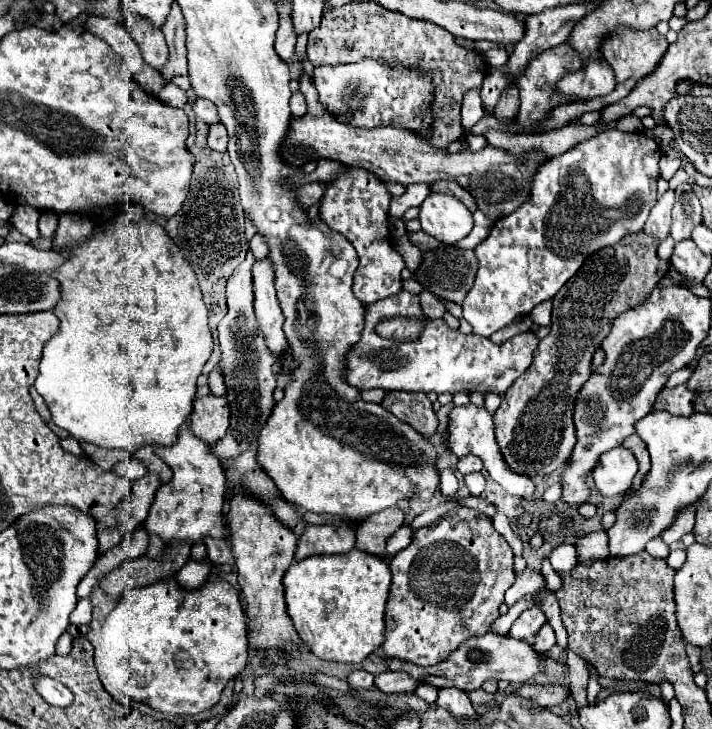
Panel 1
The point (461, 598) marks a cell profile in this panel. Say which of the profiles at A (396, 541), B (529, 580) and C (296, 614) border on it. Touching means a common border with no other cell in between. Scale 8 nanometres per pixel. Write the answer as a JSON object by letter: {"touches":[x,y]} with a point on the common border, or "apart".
{"A":{"touches":[403,548]},"B":{"touches":[509,588]},"C":{"touches":[386,603]}}

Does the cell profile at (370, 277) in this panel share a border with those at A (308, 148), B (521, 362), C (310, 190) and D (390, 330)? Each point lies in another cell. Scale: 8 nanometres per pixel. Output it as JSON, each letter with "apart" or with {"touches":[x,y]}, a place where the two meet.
{"A":{"touches":[369,171]},"B":{"touches":[385,298]},"C":{"touches":[324,191]},"D":"apart"}

